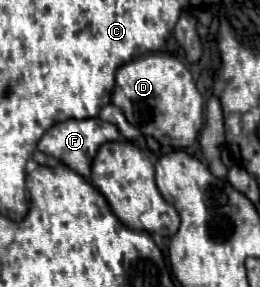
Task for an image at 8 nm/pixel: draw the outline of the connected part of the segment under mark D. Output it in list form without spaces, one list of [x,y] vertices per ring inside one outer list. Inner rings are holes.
[[[166,52],[150,53],[120,67],[112,103],[122,109],[126,121],[136,125],[144,135],[174,149],[190,147],[204,123],[204,101],[192,73],[180,58]]]

